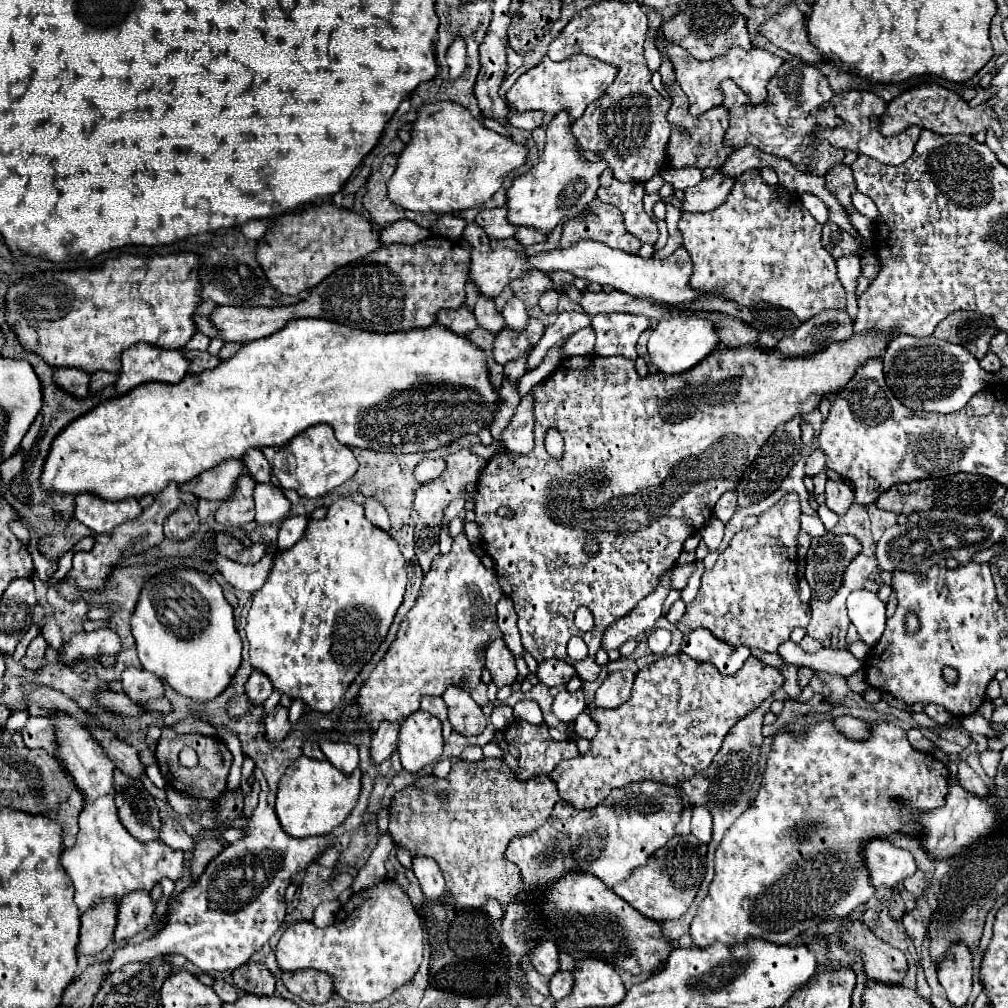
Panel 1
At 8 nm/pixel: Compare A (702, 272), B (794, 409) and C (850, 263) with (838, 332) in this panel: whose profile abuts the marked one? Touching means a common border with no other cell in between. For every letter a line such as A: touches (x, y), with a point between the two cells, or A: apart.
A: touches (821, 312)
B: touches (813, 354)
C: touches (848, 315)

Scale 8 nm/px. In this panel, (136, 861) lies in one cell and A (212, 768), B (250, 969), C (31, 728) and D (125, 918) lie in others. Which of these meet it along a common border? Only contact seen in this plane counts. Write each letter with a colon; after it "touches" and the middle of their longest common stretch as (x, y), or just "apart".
A: apart
B: apart
C: touches (55, 737)
D: touches (134, 891)

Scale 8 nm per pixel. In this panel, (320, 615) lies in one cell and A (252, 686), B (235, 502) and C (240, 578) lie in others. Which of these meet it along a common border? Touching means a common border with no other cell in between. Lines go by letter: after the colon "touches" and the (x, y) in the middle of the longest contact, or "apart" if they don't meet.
A: touches (266, 676)
B: apart
C: touches (266, 577)

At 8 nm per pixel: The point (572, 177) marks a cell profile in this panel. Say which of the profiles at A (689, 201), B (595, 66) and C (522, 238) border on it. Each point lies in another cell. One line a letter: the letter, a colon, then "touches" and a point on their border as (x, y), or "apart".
A: apart
B: touches (567, 113)
C: touches (534, 228)

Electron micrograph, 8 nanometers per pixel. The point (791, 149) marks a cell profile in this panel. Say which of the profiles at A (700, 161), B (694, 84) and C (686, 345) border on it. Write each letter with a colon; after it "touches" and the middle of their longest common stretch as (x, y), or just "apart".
A: touches (727, 127)
B: touches (743, 92)
C: apart

